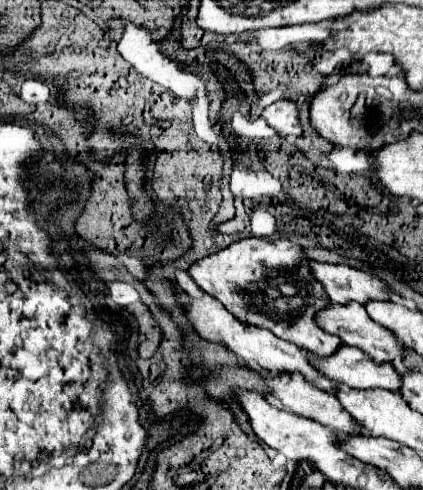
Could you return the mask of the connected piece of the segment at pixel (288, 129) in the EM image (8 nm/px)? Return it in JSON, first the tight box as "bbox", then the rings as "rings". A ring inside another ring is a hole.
{"bbox":[259,101,301,139],"rings":[[[275,101],[269,107],[265,107],[259,117],[265,119],[283,137],[293,139],[293,137],[301,135],[297,109],[295,109],[295,103],[291,103],[291,101]]]}

